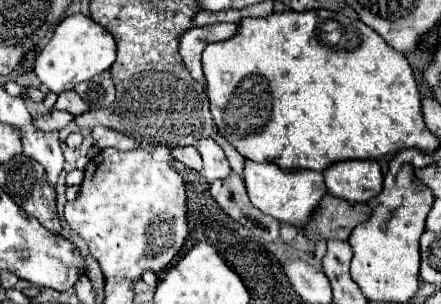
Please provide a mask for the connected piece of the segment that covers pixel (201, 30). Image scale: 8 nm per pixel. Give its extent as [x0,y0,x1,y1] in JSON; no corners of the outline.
[179,23,239,83]

